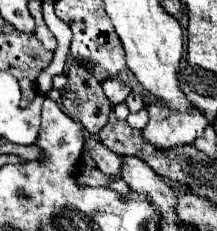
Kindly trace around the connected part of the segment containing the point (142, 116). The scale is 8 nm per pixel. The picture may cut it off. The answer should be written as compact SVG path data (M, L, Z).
M146 107L140 109L138 113L130 113L128 119L126 119L134 129L142 129L146 123L148 123L148 113L146 113Z

